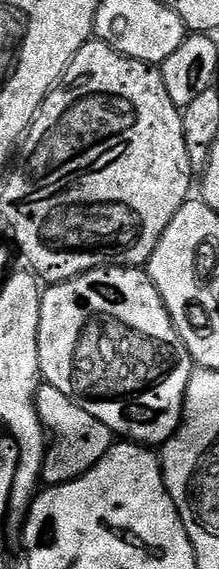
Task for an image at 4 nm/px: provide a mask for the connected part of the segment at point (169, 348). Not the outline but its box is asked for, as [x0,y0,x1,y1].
[37,265,197,447]

